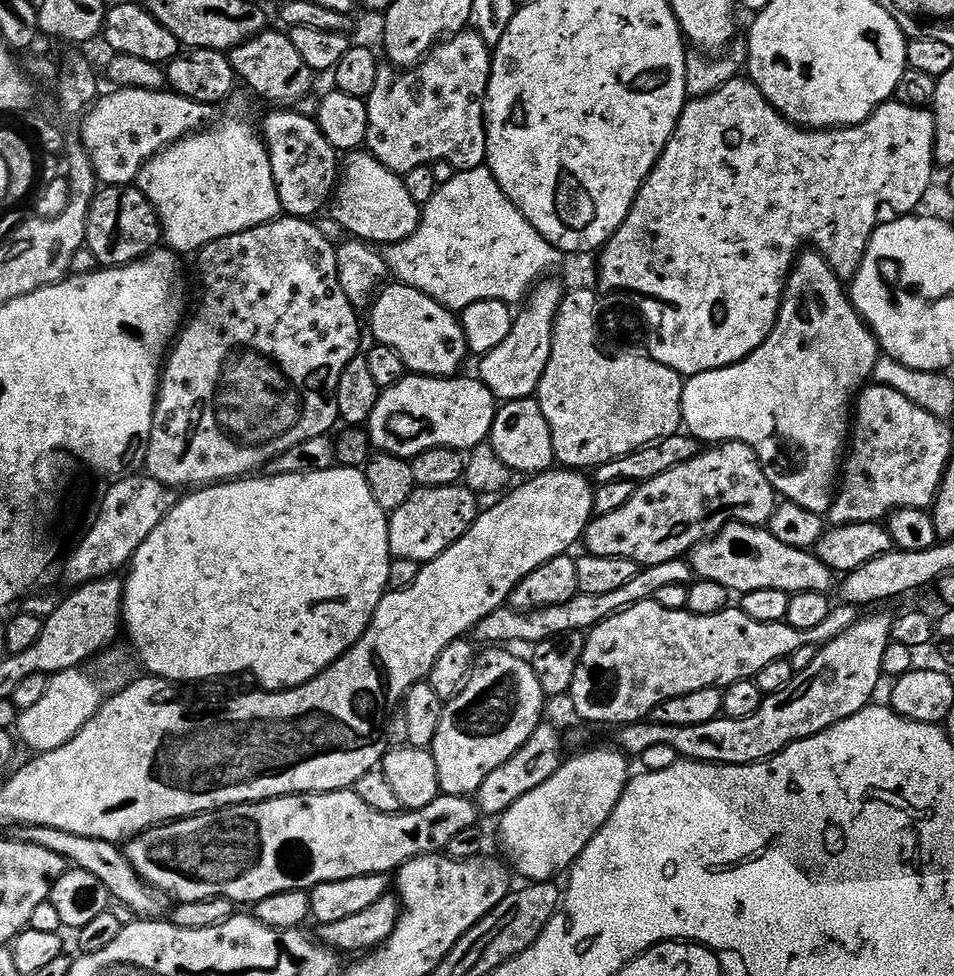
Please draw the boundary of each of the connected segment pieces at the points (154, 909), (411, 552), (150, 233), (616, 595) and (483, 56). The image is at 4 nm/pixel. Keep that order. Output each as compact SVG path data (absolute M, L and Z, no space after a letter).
M20 826L15 829L15 839L25 840L28 844L37 844L46 846L46 850L54 850L54 854L63 856L69 865L86 870L106 886L109 897L120 904L125 904L130 911L136 912L140 918L156 918L161 915L160 912L166 903L166 897L163 892L157 892L154 888L149 888L144 883L144 879L136 873L134 866L128 860L123 851L120 852L115 843L110 840L99 840L98 838L86 838L78 834L70 834L66 830L54 830L53 828L29 828Z
M463 483L438 486L437 488L417 487L416 492L410 494L410 498L406 498L406 502L402 502L402 506L395 508L388 516L390 550L393 557L398 560L421 562L438 558L438 554L442 554L447 548L454 546L454 542L458 542L458 538L462 538L466 534L466 530L470 530L470 526L474 526L477 516L482 511L482 504L476 500L479 500L477 493L471 492Z
M104 186L92 199L86 218L86 238L84 243L92 251L97 265L115 266L128 264L131 260L141 260L161 243L160 219L151 202L135 186Z
M684 558L662 562L658 566L650 566L649 568L641 567L634 579L626 582L626 586L621 586L619 590L613 590L611 594L580 592L574 598L570 598L570 602L562 602L558 606L542 608L535 612L518 612L511 606L494 610L489 616L482 618L482 622L476 624L474 636L477 641L480 639L484 646L508 646L511 645L508 644L511 640L516 644L535 646L543 640L554 638L558 634L566 634L567 632L587 633L606 618L610 618L615 612L621 612L623 608L629 608L631 604L653 599L656 592L662 590L662 586L689 585L693 583L693 580L692 567Z
M473 30L455 33L436 45L415 68L397 71L392 66L378 70L378 80L367 98L368 139L366 148L374 159L390 171L403 174L431 166L436 160L453 164L456 170L479 168L488 159L488 139L484 129L484 94L492 73L492 52L486 42Z

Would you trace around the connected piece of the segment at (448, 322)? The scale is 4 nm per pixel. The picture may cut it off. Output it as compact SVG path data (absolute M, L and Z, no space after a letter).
M399 282L389 283L381 287L378 295L371 301L371 312L371 339L394 350L394 354L402 358L409 373L418 376L455 377L461 371L459 368L463 366L464 359L469 359L466 334L457 313L443 308L438 302L434 302L434 298L422 294L422 290L414 290Z

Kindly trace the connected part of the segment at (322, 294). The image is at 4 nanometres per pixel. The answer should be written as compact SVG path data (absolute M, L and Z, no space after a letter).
M284 214L269 224L218 238L200 249L200 305L183 325L163 365L146 453L147 475L166 487L177 487L176 444L183 440L186 447L200 452L197 460L192 456L184 460L188 468L196 464L196 480L200 486L247 477L257 471L255 468L259 464L277 459L273 452L248 450L248 442L262 442L276 432L286 436L292 430L292 424L288 426L290 418L276 418L290 414L288 406L292 404L292 398L286 398L290 392L286 392L284 370L278 368L280 362L302 392L306 392L308 408L298 430L280 440L276 446L285 452L294 446L294 442L329 435L333 431L331 428L338 424L340 415L334 390L334 350L340 350L340 362L350 363L357 356L361 351L360 320L356 317L359 316L358 309L352 305L350 298L346 298L346 294L342 294L333 241L327 240L319 227L312 223L308 218Z

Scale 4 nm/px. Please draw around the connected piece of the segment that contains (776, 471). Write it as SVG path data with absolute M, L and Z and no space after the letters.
M815 250L801 251L788 273L780 313L766 342L739 364L685 379L683 427L687 435L708 446L725 442L750 446L760 459L766 478L770 478L770 486L774 486L784 500L824 516L832 508L832 497L838 487L842 453L850 436L850 409L854 397L865 387L877 359L876 337L856 311L845 285L828 265L827 258Z

